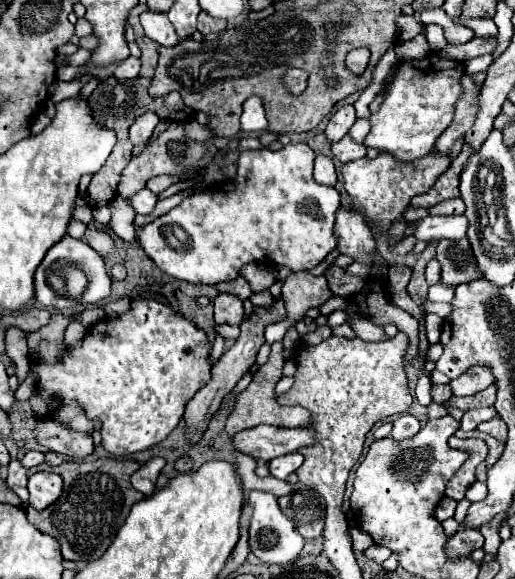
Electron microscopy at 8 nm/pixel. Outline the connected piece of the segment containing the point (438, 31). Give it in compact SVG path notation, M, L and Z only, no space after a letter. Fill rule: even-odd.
M428 24L428 26L426 26L426 38L428 38L428 44L430 44L430 48L436 52L436 50L440 50L440 48L438 48L438 44L442 46L444 30L442 30L438 24Z

